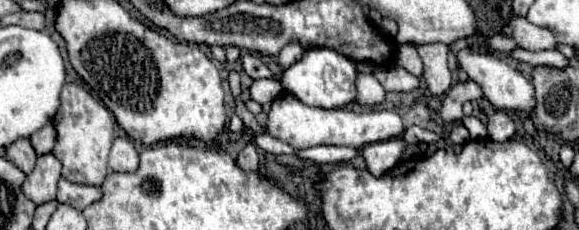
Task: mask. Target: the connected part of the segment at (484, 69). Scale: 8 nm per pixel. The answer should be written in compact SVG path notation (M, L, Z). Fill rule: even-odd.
M465 48L465 50L457 52L457 60L459 60L461 68L469 74L469 78L479 82L483 94L489 98L489 102L495 108L501 108L501 110L523 110L523 112L531 114L531 110L535 108L535 88L533 88L531 80L525 78L521 72L517 72L499 54L477 54L477 52L471 52L469 48Z

